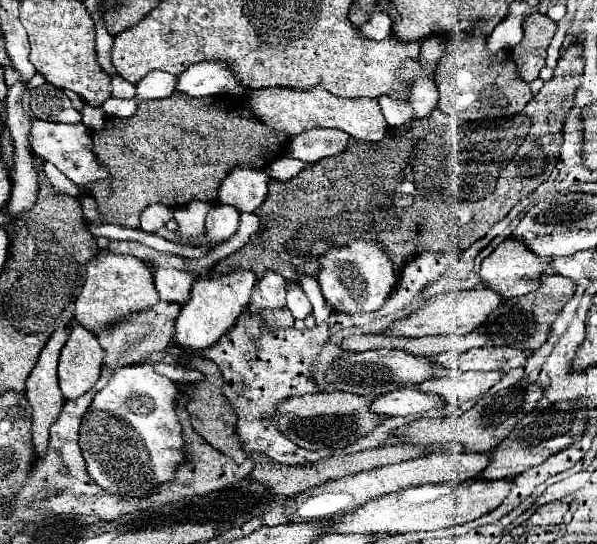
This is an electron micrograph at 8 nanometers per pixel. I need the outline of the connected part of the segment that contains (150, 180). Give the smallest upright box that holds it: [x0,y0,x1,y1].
[83,91,289,227]

